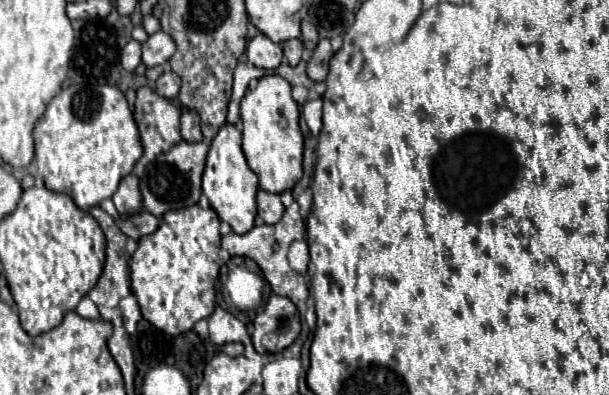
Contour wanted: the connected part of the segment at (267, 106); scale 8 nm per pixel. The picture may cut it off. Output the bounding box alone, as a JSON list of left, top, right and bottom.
[241,74,303,194]

